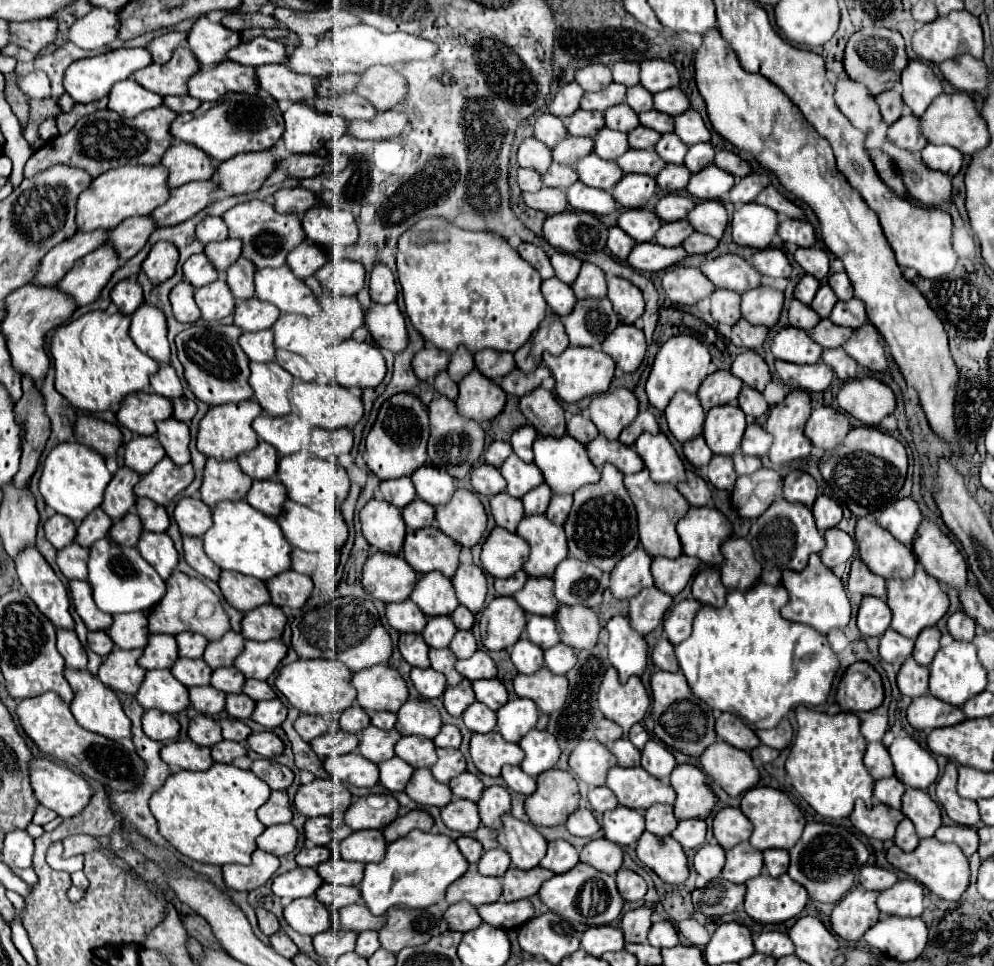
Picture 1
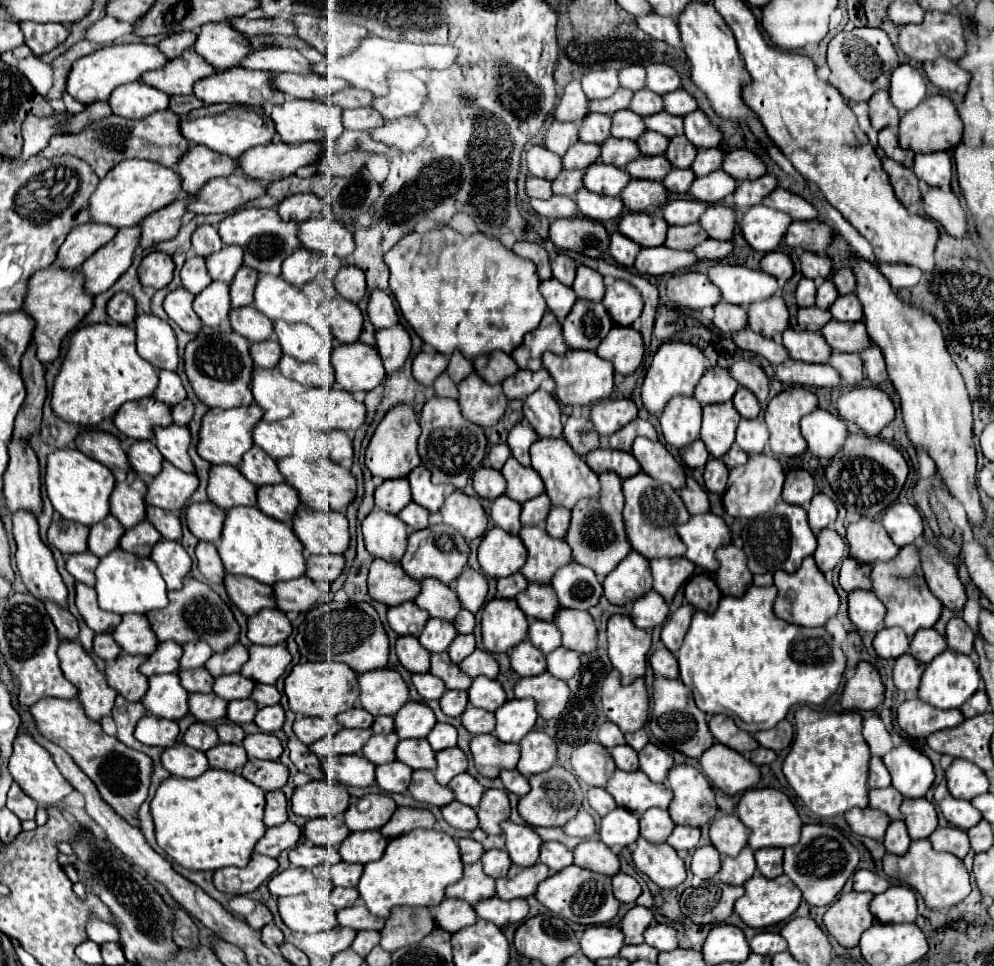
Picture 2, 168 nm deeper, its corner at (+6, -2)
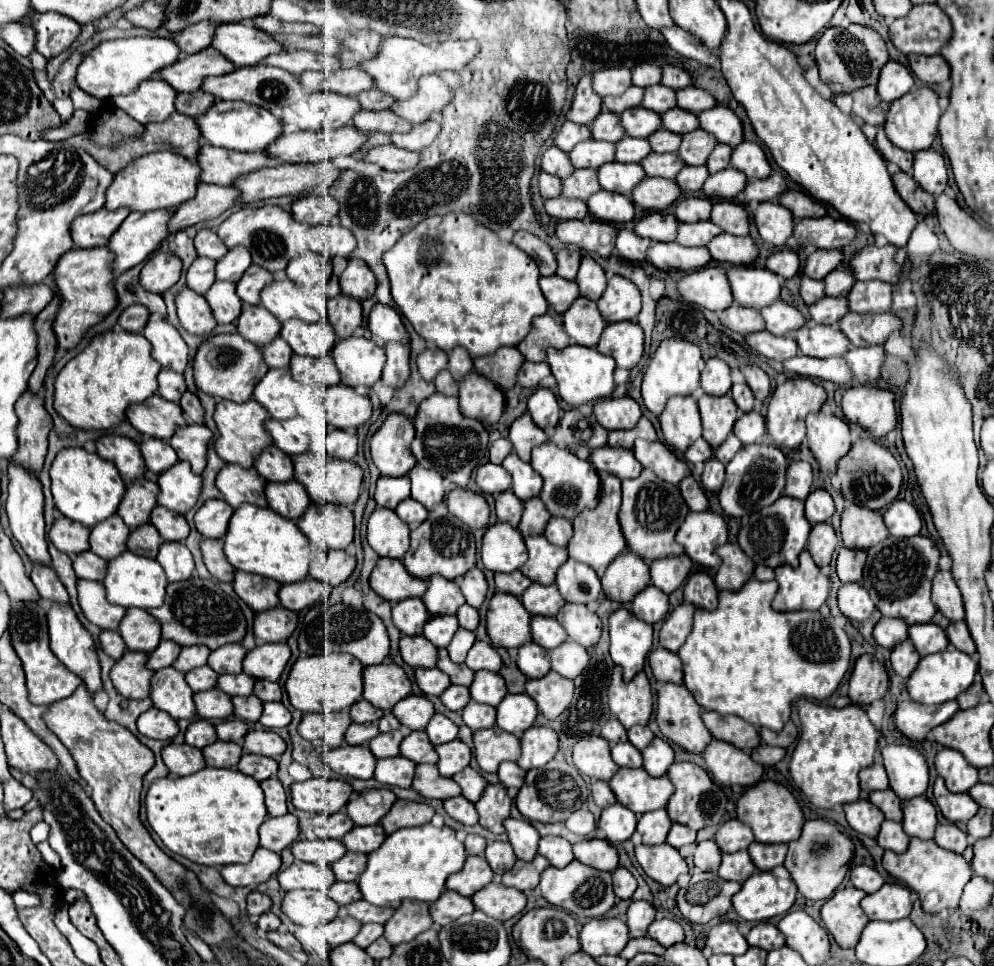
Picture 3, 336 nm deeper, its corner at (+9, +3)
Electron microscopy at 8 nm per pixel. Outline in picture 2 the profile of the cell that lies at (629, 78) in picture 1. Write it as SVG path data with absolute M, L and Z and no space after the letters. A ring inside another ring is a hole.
M631 65L619 71L619 85L631 91L639 91L645 87L645 67Z

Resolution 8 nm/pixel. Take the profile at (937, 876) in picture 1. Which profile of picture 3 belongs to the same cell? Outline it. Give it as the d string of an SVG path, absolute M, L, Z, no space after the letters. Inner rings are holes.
M912 838L910 846L904 854L886 850L884 858L882 858L882 866L890 876L894 876L902 884L906 884L910 890L918 892L922 910L928 914L938 914L940 910L958 908L962 890L972 876L972 868L962 858L962 854L948 852L948 850L936 846L934 840L920 840L920 838Z

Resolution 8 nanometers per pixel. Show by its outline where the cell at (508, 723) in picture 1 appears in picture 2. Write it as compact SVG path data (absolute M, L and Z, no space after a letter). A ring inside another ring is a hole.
M531 699L507 701L495 711L495 717L497 717L497 727L495 727L497 739L519 743L533 729L537 721L535 701Z

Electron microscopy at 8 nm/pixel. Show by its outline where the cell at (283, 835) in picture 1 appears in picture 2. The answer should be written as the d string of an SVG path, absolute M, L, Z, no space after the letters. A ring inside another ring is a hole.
M289 821L283 825L277 825L277 827L269 827L267 833L263 835L263 839L257 841L255 853L267 855L267 857L277 857L281 851L295 847L299 837L301 837L299 827Z

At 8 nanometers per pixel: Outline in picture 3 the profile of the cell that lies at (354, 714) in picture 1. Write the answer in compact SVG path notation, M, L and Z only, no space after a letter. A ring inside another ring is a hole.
M362 698L350 708L350 716L354 722L376 722L382 718L382 710L374 708L368 700Z

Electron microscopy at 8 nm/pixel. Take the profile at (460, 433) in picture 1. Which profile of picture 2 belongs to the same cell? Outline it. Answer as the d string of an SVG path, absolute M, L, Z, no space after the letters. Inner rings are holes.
M431 397L421 411L421 437L419 457L421 463L431 471L435 483L451 483L457 489L465 489L469 475L483 463L487 451L487 439L483 427L463 419L459 403L455 399Z

